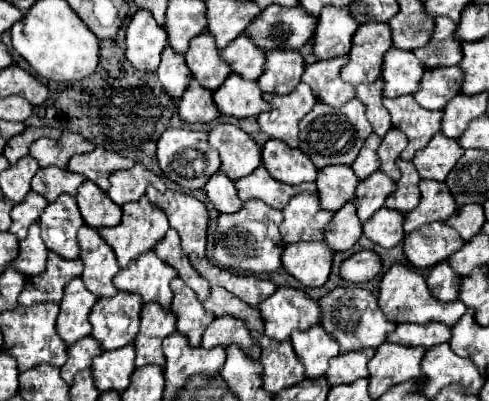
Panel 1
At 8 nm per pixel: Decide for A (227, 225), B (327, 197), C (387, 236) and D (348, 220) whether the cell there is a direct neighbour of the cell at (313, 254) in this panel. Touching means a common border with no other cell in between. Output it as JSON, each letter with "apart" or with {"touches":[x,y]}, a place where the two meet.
{"A":{"touches":[281,255]},"B":"apart","C":"apart","D":{"touches":[328,246]}}

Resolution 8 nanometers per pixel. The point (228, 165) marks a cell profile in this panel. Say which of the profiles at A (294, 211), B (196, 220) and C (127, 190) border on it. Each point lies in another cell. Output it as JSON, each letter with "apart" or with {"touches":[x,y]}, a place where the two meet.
{"A":"apart","B":"apart","C":"apart"}

